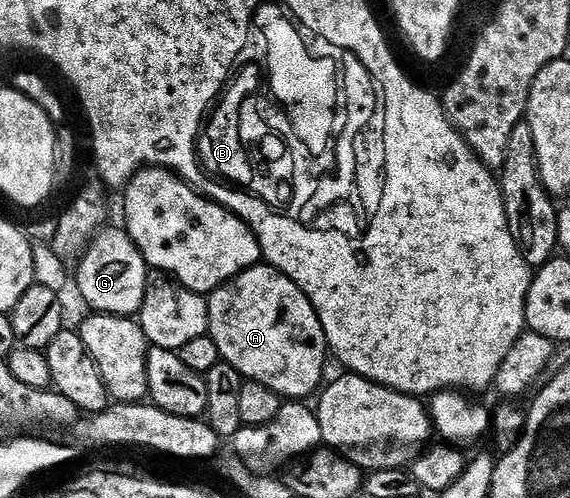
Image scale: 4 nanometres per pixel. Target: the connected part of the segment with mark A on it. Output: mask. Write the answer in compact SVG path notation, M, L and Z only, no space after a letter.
M259 263L250 269L242 270L242 272L233 277L232 280L228 280L224 285L218 286L218 288L207 294L207 298L208 314L210 315L208 337L210 341L216 344L217 351L221 353L219 356L223 358L225 362L233 365L233 367L240 372L244 381L262 383L262 387L270 387L270 391L274 391L281 399L308 399L308 396L310 396L312 392L315 394L317 390L321 388L322 382L320 383L320 380L324 377L324 360L329 360L330 357L328 340L322 331L322 323L318 319L318 315L314 311L310 299L306 299L306 295L302 295L300 288L286 275L282 275L277 269L272 268L272 266L267 263Z

